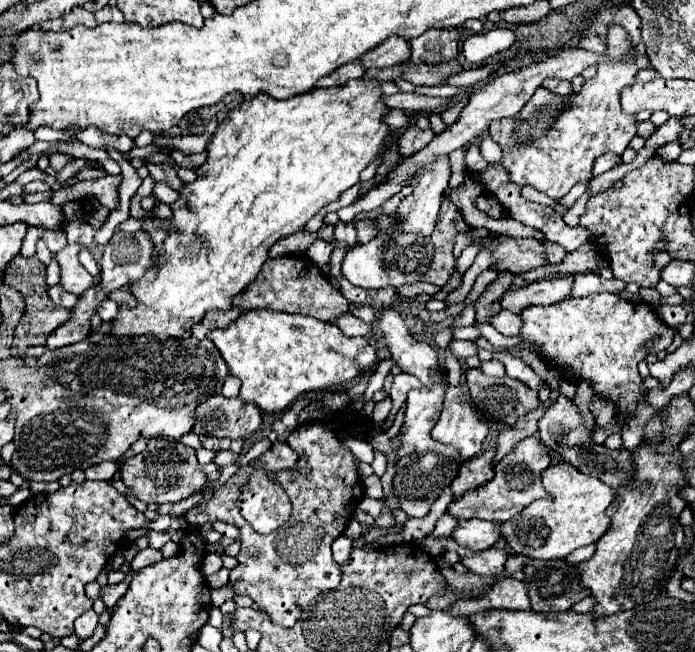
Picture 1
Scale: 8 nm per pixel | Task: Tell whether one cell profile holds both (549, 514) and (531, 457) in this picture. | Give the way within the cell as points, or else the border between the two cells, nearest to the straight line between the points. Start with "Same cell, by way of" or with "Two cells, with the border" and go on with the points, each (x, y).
Two cells, with the border (500, 524), (508, 521), (511, 517), (517, 516), (525, 507), (536, 501), (549, 502), (550, 493), (547, 493), (543, 487), (542, 474), (554, 462)

